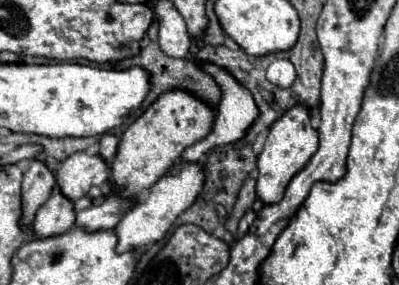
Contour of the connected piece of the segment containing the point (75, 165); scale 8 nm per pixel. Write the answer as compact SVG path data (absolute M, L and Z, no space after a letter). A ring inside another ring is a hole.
M76 152L58 170L56 182L62 194L70 200L88 196L90 186L106 186L110 178L110 166L100 154Z

